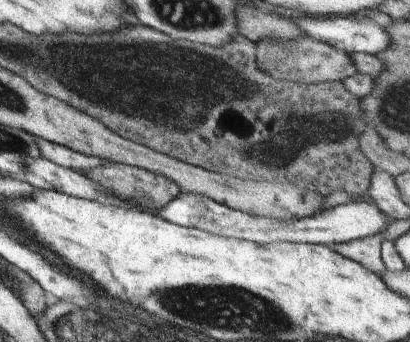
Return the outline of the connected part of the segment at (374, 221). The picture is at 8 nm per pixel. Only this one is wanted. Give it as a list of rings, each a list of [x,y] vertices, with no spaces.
[[[183,193],[165,204],[163,208],[151,212],[153,216],[159,216],[171,224],[185,226],[185,228],[199,228],[209,234],[221,234],[221,236],[233,236],[233,238],[245,238],[253,240],[257,244],[271,244],[271,242],[295,242],[305,244],[321,244],[333,246],[335,243],[347,242],[353,239],[373,236],[386,230],[391,220],[377,208],[365,201],[355,201],[321,210],[313,216],[303,218],[291,218],[291,220],[275,220],[275,218],[263,218],[250,215],[228,206],[213,202],[207,196],[201,194]]]

